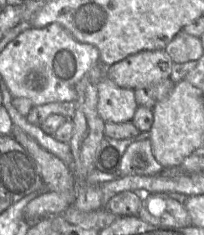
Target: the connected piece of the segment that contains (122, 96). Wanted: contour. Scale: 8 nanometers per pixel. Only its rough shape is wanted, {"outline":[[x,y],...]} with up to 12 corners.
{"outline":[[100,80],[97,111],[105,122],[132,122],[133,89]]}

